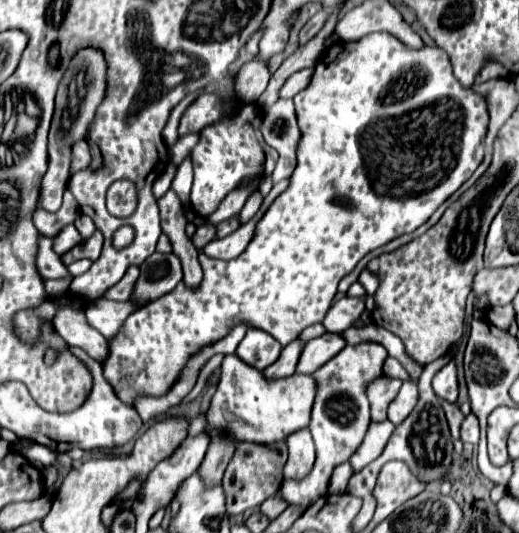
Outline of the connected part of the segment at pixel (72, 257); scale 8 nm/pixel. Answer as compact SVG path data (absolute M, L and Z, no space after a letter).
M96 231L90 239L86 239L84 243L80 243L80 247L68 251L68 253L62 257L62 261L64 261L66 265L70 265L70 263L74 263L74 261L78 261L78 259L84 259L84 257L90 259L90 261L96 261L96 259L100 257L100 251L102 251L102 233Z

